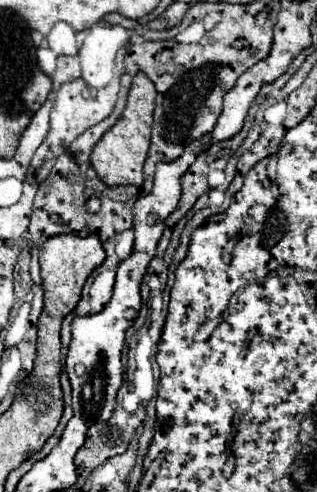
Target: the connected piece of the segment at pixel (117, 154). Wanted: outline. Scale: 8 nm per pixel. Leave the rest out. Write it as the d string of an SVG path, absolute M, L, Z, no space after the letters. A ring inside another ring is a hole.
M142 72L134 76L130 94L128 94L128 104L120 116L120 120L102 136L102 140L96 144L92 150L92 168L96 170L98 178L106 186L142 186L144 176L142 176L142 166L148 154L150 146L150 130L152 130L152 114L154 114L154 98L156 98L156 88L150 82L150 78Z

